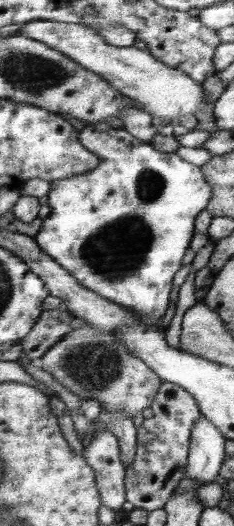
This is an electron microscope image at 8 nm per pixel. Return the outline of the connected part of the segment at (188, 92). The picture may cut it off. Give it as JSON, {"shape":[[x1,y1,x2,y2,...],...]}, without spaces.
{"shape":[[29,21,19,24,17,35,43,42,51,49,66,54,80,66,99,74,105,81,110,82,119,93,136,103,137,109,159,117,165,123,176,124,178,115,194,115,195,112,211,112,212,105,206,103,202,86,193,78,187,77,182,70,165,65,146,49,134,46,115,47,109,45,95,33,91,27,75,23,59,23,57,21]]}

